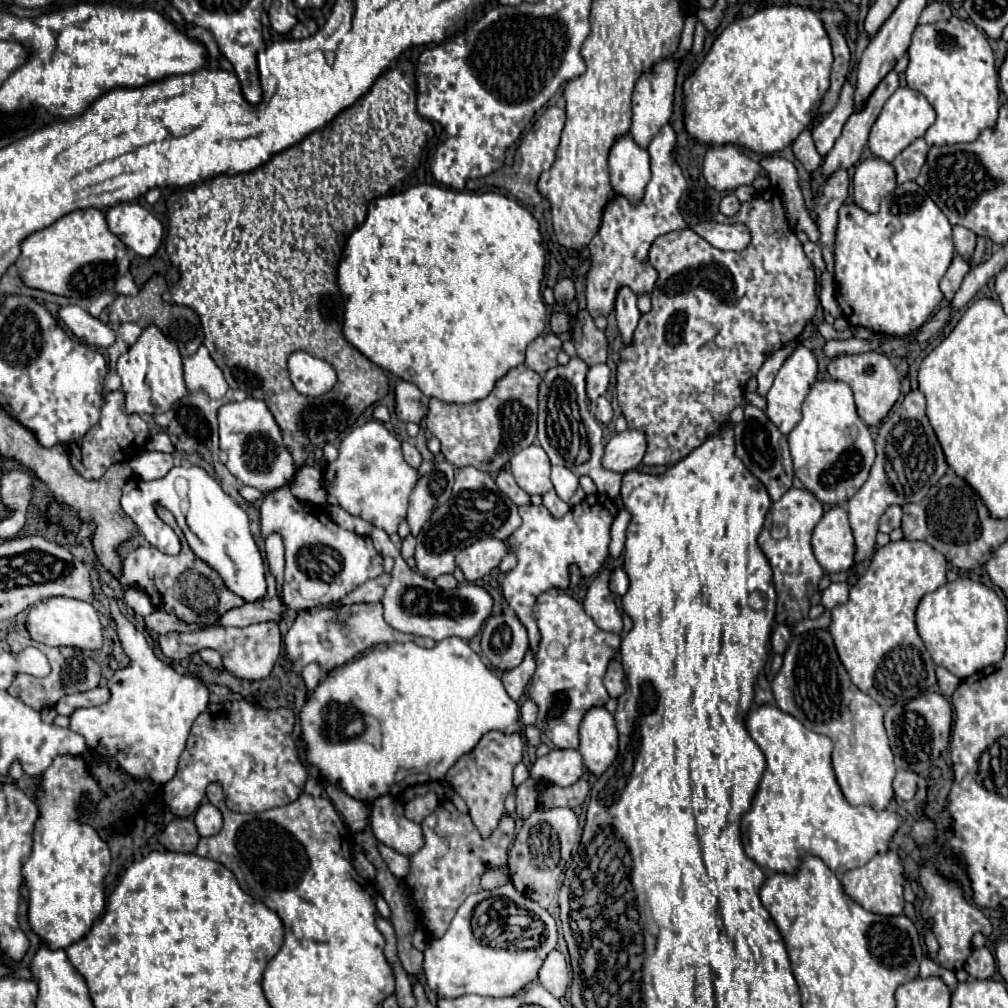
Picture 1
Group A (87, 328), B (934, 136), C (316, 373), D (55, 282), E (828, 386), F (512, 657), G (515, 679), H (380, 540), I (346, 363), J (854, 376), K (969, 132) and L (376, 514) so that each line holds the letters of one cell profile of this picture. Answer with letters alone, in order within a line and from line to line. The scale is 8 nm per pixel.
A
B K
C
D
E
F
G
H
I
J
L

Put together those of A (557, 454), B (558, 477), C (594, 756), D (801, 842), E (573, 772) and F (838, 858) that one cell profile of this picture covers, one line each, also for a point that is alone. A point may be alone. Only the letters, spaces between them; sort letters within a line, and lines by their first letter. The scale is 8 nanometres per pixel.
A
B
C
D F
E

